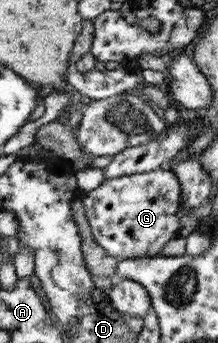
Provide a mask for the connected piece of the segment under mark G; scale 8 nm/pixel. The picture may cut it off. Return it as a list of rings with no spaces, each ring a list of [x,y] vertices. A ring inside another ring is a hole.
[[[165,166],[144,174],[105,179],[85,196],[87,216],[96,243],[118,260],[162,255],[163,247],[179,236],[181,185]]]

